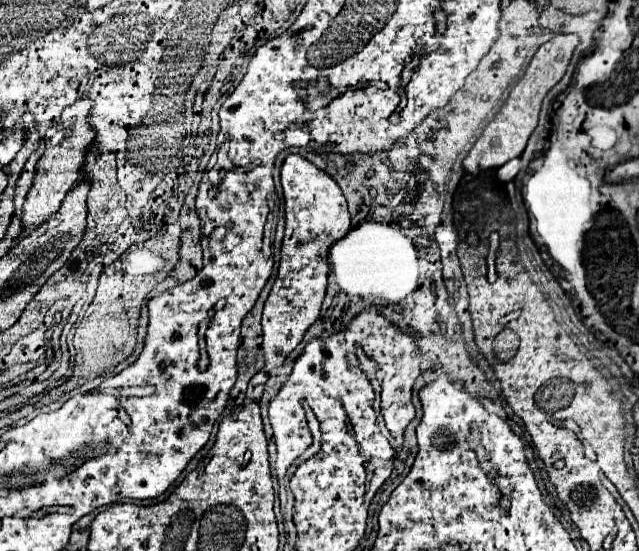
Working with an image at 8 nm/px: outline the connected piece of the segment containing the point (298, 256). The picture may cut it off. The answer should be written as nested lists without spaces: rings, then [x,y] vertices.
[[[288,155],[282,165],[280,177],[286,201],[286,233],[282,241],[282,261],[278,269],[278,279],[274,281],[262,315],[262,351],[266,367],[264,371],[252,377],[252,381],[258,383],[268,381],[268,369],[280,367],[284,359],[302,341],[306,329],[318,319],[320,305],[326,295],[330,247],[350,231],[350,213],[346,207],[346,197],[330,175],[326,175],[300,155]]]

